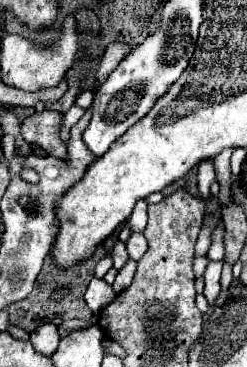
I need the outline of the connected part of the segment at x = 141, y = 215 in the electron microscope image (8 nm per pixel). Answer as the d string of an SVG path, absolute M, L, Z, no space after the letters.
M139 200L135 204L135 210L127 220L127 224L131 226L133 232L143 232L145 230L145 226L147 226L147 208L149 208L147 200Z

